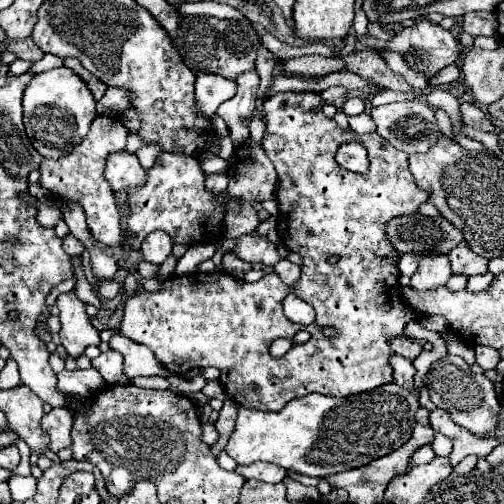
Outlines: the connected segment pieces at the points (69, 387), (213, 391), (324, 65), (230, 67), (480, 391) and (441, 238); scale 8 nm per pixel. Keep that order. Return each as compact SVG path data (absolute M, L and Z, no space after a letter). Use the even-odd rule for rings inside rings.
M76 369L76 371L62 371L58 373L56 389L64 395L92 395L100 387L104 387L102 375L96 369Z
M208 381L204 387L202 387L202 393L208 397L208 399L220 399L220 401L226 401L228 399L228 395L226 395L226 391L222 389L222 385L218 383L218 381Z
M322 55L296 57L284 63L284 73L300 75L300 77L322 77L334 71L346 71L346 63L342 59L322 57Z
M186 15L178 23L178 35L174 39L174 45L182 61L194 73L218 73L228 79L236 79L240 73L254 69L260 39L248 19L228 21L216 17Z
M446 355L446 357L434 361L430 371L424 377L424 387L430 393L430 401L436 407L448 411L452 421L458 423L460 427L468 429L472 435L488 437L496 429L500 405L496 399L494 383L490 379L486 379L484 375L474 375L470 365L462 357Z
M396 217L388 223L388 237L392 239L396 251L428 255L428 253L450 253L462 239L462 231L456 229L444 217Z

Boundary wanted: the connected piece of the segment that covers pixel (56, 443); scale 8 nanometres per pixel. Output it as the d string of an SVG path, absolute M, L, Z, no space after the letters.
M56 407L42 417L42 429L50 435L50 451L58 453L60 449L70 447L72 425L74 425L74 413L68 407Z

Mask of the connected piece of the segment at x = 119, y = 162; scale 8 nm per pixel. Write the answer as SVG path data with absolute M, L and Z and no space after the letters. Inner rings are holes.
M120 151L120 153L110 153L108 155L104 177L110 183L112 191L120 191L120 189L130 189L130 187L144 185L146 171L140 167L138 157L134 153Z

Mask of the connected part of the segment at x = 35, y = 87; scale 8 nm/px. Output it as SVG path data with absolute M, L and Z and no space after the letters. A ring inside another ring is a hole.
M68 67L38 73L24 91L22 107L26 135L32 141L34 149L48 159L60 159L68 155L80 143L80 139L86 137L92 119L96 119L98 115L92 93L84 85L84 81Z

